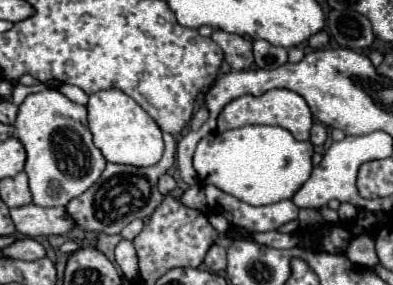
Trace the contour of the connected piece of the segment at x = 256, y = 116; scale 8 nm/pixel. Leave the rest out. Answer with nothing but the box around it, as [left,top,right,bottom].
[218,90,312,140]

